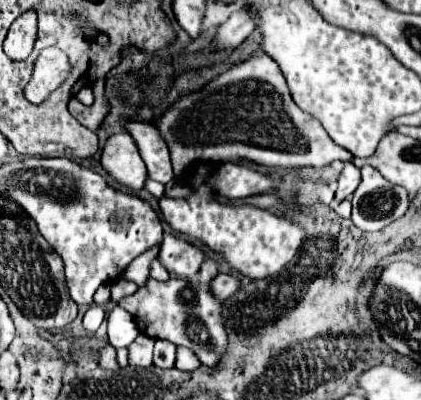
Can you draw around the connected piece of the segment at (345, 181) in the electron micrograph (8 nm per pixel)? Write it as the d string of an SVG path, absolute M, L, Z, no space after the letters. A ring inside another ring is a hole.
M347 162L345 168L343 168L343 172L341 172L341 176L339 176L339 188L335 192L335 200L343 202L345 198L349 198L357 190L359 180L361 180L359 168L355 168L351 162Z

